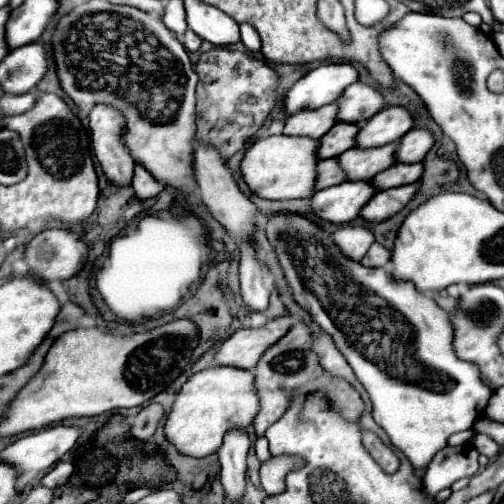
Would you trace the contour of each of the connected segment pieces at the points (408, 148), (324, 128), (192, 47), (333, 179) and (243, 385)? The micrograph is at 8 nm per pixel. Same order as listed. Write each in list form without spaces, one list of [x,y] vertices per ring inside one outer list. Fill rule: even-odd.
[[[413,128],[411,132],[407,132],[407,136],[401,138],[395,158],[397,162],[405,162],[405,164],[421,162],[425,154],[433,148],[433,144],[435,144],[435,136],[429,130]]]
[[[327,104],[317,110],[301,110],[287,118],[283,134],[289,136],[309,136],[321,138],[325,136],[337,122],[337,104]]]
[[[187,30],[185,36],[183,36],[183,46],[185,46],[189,52],[197,52],[199,46],[201,46],[201,42],[203,42],[203,40],[201,40],[195,32],[191,32],[191,30]]]
[[[337,158],[321,160],[319,166],[317,166],[317,170],[319,170],[319,176],[317,176],[317,190],[335,186],[335,184],[341,184],[341,182],[347,180],[345,170],[339,166],[339,160],[337,160]]]
[[[213,366],[193,374],[177,394],[173,410],[167,414],[165,436],[179,452],[203,458],[219,450],[229,430],[247,430],[259,412],[253,370],[233,366]]]

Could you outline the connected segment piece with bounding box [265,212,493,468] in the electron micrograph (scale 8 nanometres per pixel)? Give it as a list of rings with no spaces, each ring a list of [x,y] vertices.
[[[279,212],[279,214],[273,214],[267,218],[267,224],[265,224],[265,236],[269,240],[269,244],[273,246],[273,252],[283,268],[283,274],[285,274],[285,280],[291,288],[291,296],[293,300],[311,316],[313,322],[317,322],[335,342],[337,350],[347,358],[347,362],[351,364],[353,372],[357,374],[359,382],[365,386],[365,390],[369,392],[369,398],[373,402],[373,418],[375,422],[387,432],[387,436],[391,438],[391,442],[411,460],[413,468],[425,468],[429,464],[429,460],[441,450],[445,448],[447,444],[447,438],[455,432],[463,432],[463,430],[471,430],[475,420],[481,418],[493,390],[487,388],[483,382],[481,382],[481,374],[479,374],[479,368],[471,362],[463,362],[459,360],[455,354],[453,354],[453,346],[451,346],[451,340],[453,340],[453,328],[451,328],[451,322],[447,318],[447,312],[441,310],[433,298],[429,298],[427,294],[417,294],[413,284],[411,282],[403,282],[403,280],[395,280],[385,268],[365,268],[361,262],[355,262],[355,260],[349,260],[347,256],[343,256],[343,252],[337,250],[337,244],[333,244],[331,240],[331,234],[317,226],[315,222],[311,222],[309,218],[301,216],[301,214],[287,214],[287,212]]]

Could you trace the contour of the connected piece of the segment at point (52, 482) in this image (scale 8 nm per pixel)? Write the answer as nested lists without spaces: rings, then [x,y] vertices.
[[[59,462],[59,464],[55,464],[55,468],[41,480],[41,484],[43,484],[43,486],[49,486],[49,488],[63,486],[63,484],[69,480],[71,472],[73,472],[73,464],[71,464],[71,462]]]

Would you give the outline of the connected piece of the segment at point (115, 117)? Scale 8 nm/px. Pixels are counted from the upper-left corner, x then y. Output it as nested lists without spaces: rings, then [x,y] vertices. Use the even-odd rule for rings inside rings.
[[[95,104],[89,116],[91,142],[103,172],[113,184],[129,184],[133,178],[133,156],[123,142],[127,120],[109,104]]]

